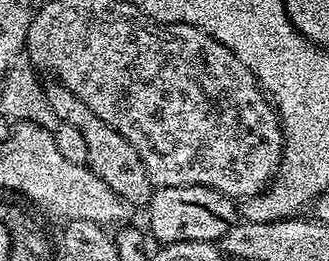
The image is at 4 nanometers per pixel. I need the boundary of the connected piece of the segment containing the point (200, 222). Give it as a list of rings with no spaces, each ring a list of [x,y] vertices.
[[[161,187],[153,190],[152,199],[146,204],[149,215],[147,230],[160,245],[219,241],[233,222],[232,207],[233,200],[221,191],[213,191],[211,187]]]

